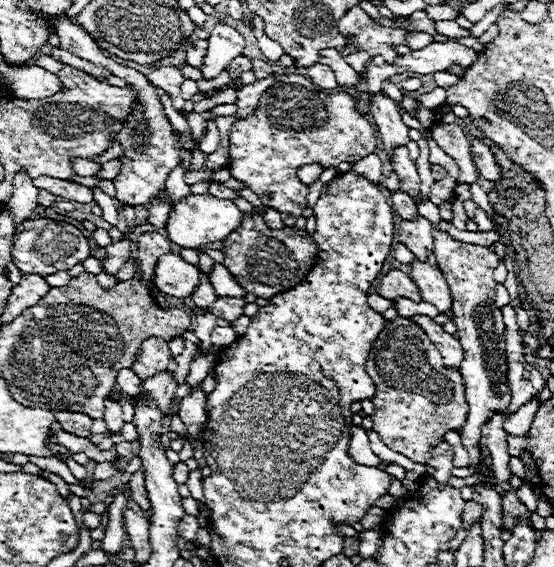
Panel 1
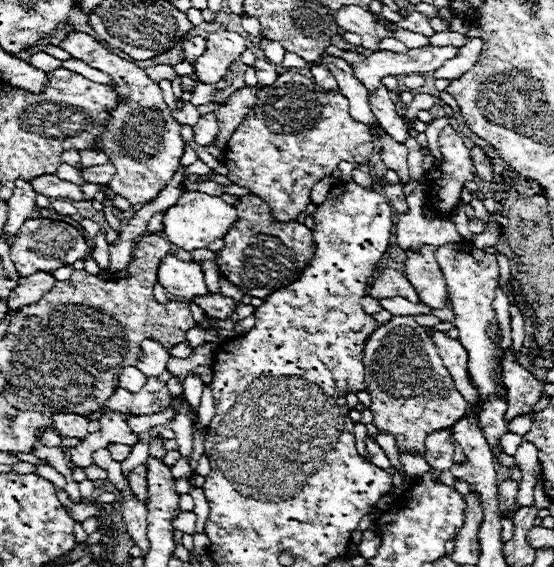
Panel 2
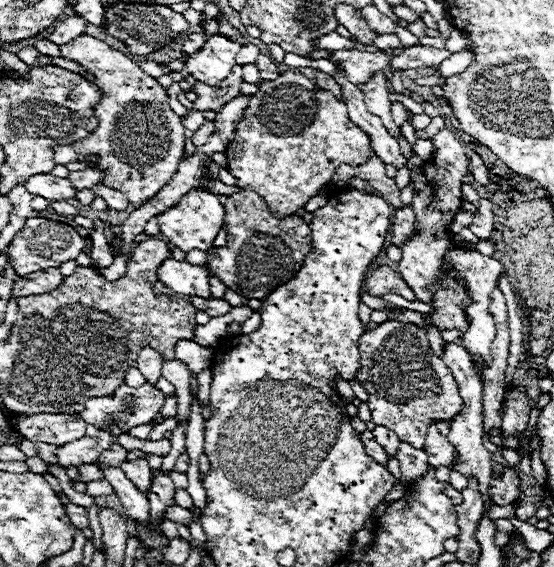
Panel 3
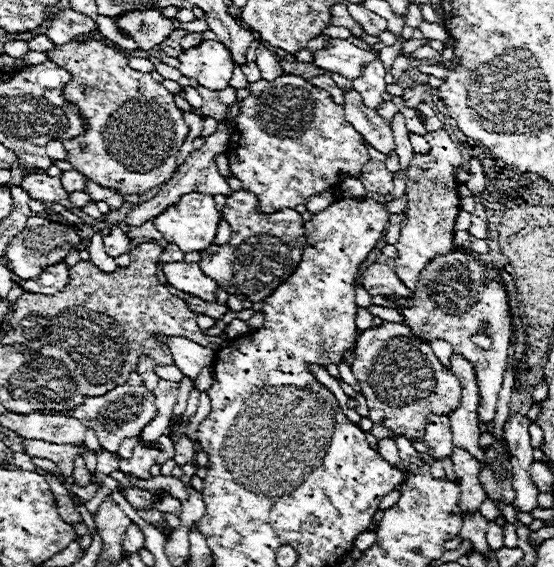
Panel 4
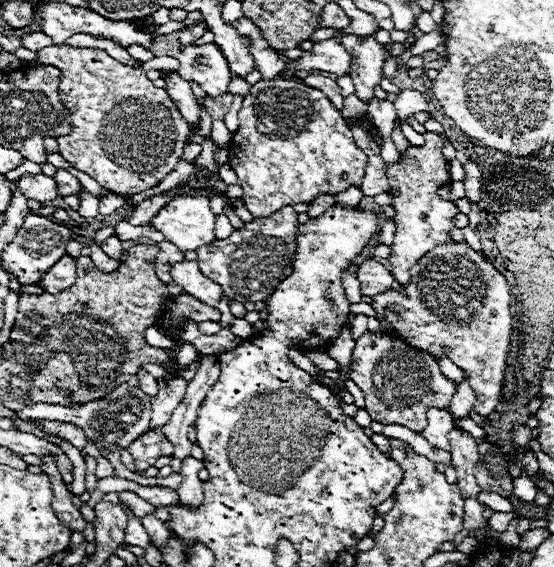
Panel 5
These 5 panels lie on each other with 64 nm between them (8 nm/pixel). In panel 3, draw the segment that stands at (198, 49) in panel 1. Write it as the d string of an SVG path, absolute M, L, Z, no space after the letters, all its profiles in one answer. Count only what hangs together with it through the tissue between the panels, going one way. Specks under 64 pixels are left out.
M190 34L186 36L186 40L182 42L182 52L184 54L190 54L190 52L196 52L198 48L202 48L206 38L202 38L202 34Z

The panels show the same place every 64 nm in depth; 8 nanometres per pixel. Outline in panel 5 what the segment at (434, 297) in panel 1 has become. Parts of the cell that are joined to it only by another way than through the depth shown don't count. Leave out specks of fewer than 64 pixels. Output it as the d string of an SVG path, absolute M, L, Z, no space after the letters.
M428 134L428 144L424 146L408 146L408 150L400 156L400 160L392 166L386 166L386 176L390 190L396 192L392 198L392 208L396 210L394 224L394 242L390 244L390 272L394 274L394 280L404 284L410 274L408 268L424 256L434 244L442 244L450 240L448 230L452 230L452 216L458 214L458 208L454 202L448 200L450 192L450 174L448 174L448 164L444 162L442 156L442 146L444 140L438 134Z

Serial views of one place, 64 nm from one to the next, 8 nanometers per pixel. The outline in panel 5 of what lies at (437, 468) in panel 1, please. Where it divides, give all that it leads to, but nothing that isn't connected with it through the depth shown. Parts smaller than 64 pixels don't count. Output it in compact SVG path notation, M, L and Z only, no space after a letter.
M428 408L428 426L424 428L422 436L438 450L446 450L450 452L450 442L448 442L448 434L450 430L454 430L454 422L450 418L448 410L440 410L440 408Z

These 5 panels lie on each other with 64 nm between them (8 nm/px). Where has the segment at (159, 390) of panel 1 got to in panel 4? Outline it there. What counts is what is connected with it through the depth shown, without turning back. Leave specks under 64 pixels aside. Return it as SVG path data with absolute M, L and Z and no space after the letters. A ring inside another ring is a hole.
M122 384L110 392L106 392L106 396L94 396L84 400L82 404L78 404L78 408L74 410L62 410L62 412L50 412L50 410L40 410L40 414L62 414L62 416L70 416L80 420L86 428L92 428L94 434L100 440L100 446L104 452L110 454L118 454L118 448L122 444L124 438L138 438L142 428L154 418L156 414L156 406L154 406L154 394L148 392L144 386L128 386ZM138 404L142 406L144 412L138 412Z

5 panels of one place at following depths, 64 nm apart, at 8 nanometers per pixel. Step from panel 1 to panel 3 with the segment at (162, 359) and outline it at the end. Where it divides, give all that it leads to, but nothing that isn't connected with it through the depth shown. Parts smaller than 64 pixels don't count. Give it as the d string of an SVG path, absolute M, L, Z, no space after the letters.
M142 348L136 368L142 372L148 384L156 384L162 370L162 358L158 358L158 352L154 352L152 348Z

